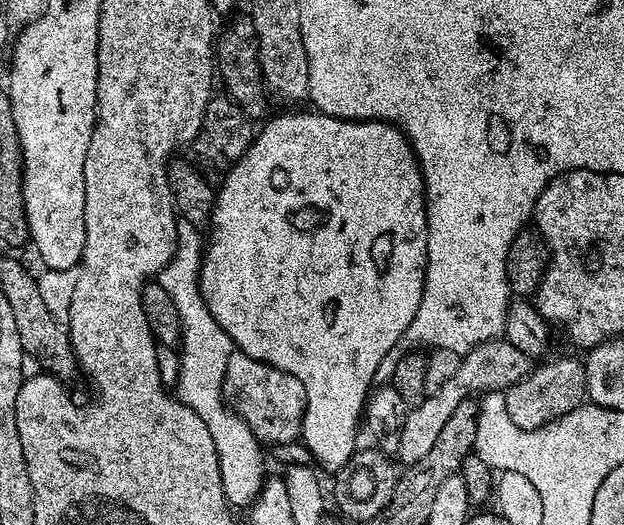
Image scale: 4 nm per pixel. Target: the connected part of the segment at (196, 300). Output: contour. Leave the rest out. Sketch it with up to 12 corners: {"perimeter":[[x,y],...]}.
{"perimeter":[[177,218],[158,281],[182,320],[174,394],[210,429],[222,489],[247,508],[264,451],[226,402],[232,339],[200,292],[205,240]]}

